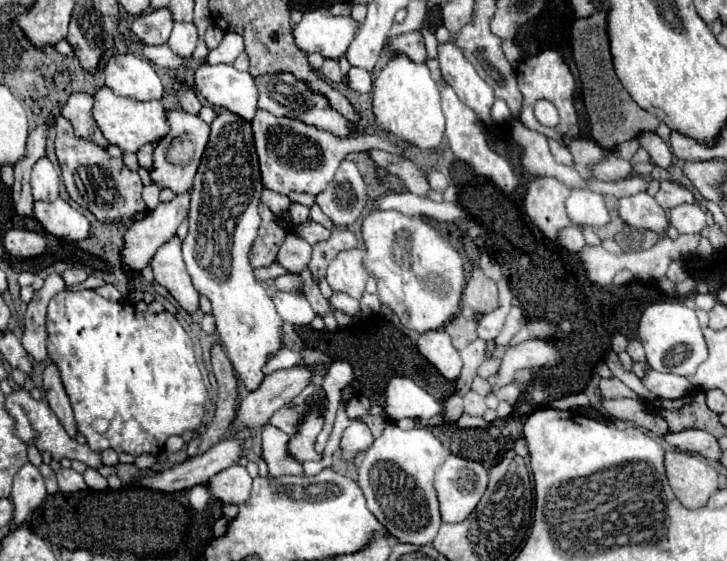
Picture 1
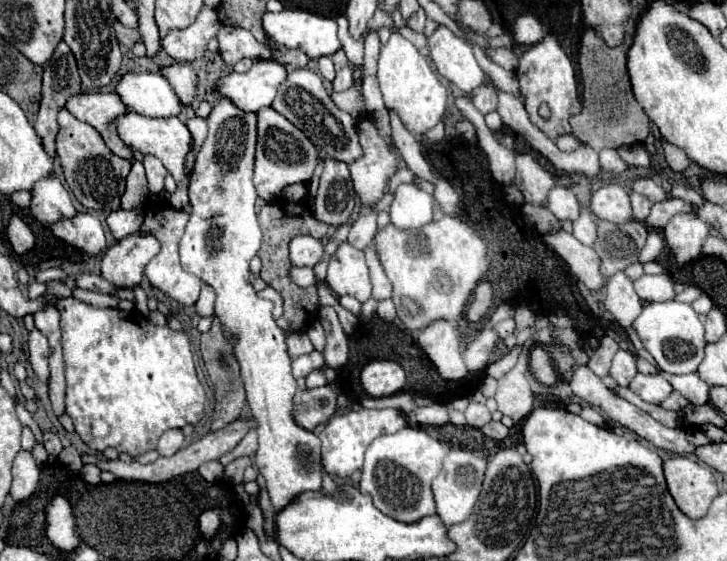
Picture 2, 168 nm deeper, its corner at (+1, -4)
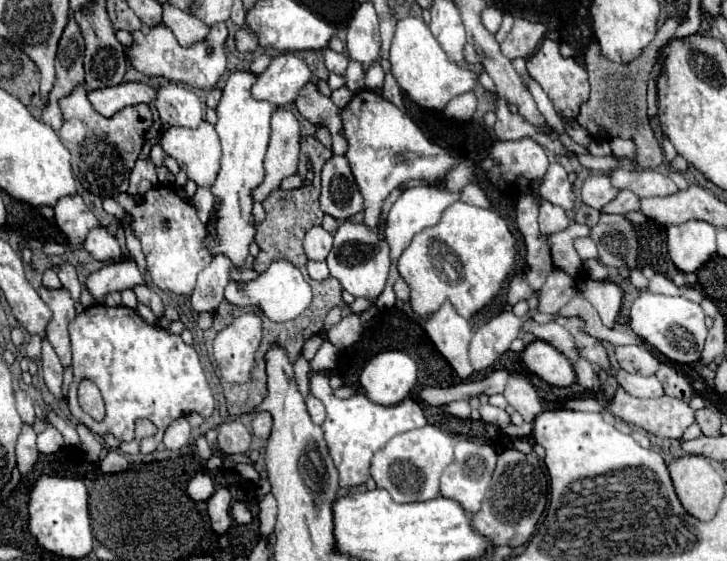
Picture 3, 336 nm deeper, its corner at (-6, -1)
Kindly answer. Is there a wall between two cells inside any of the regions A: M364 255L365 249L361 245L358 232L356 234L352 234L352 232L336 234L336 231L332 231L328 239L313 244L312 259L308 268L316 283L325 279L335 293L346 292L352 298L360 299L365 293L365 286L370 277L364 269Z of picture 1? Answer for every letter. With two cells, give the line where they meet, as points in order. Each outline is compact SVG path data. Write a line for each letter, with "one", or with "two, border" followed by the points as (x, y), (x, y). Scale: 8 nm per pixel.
A: two, border (360, 245), (343, 249), (327, 265), (325, 278)

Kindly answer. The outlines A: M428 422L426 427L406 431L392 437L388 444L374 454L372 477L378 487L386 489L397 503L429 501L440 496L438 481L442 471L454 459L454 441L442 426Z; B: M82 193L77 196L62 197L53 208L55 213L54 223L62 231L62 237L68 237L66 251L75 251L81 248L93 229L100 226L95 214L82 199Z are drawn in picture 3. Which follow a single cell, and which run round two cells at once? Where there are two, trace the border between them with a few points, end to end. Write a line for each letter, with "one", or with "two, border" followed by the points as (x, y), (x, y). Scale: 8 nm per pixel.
A: one
B: one

